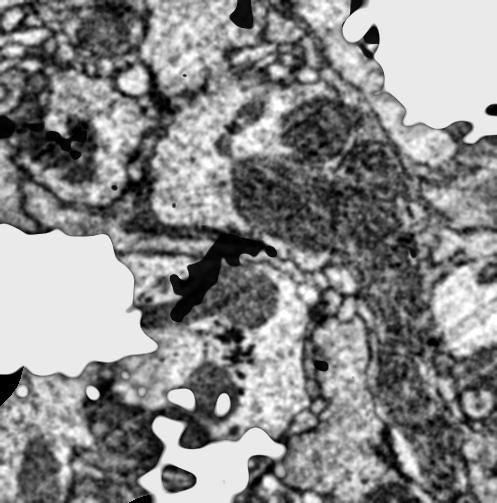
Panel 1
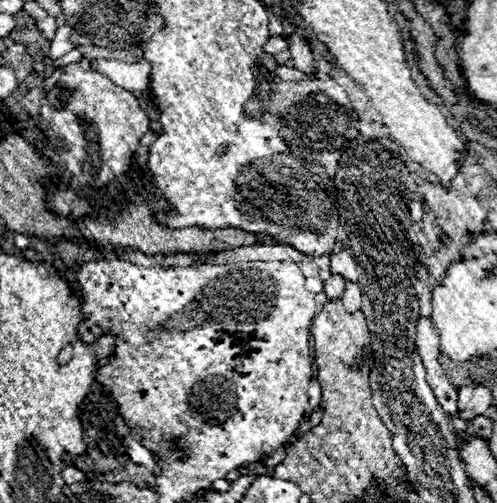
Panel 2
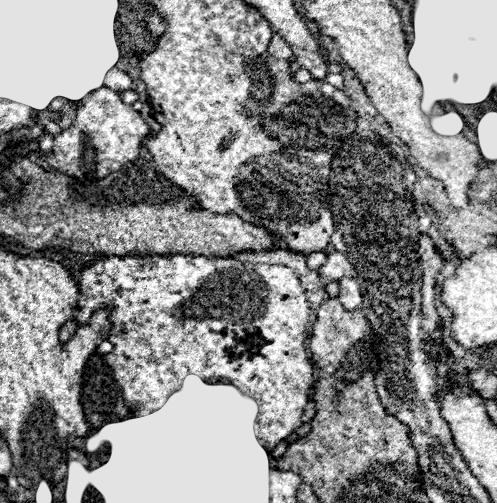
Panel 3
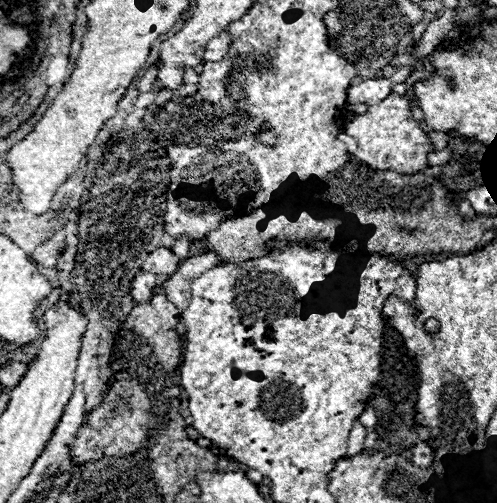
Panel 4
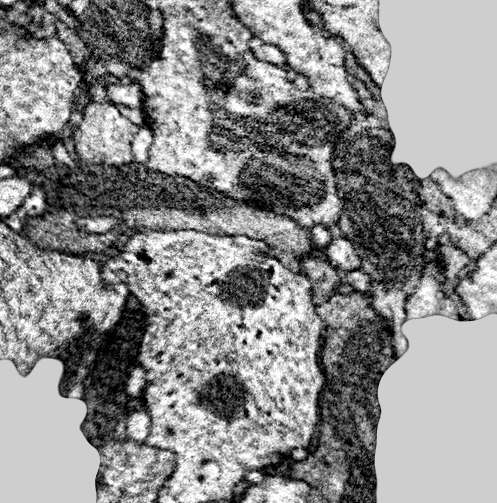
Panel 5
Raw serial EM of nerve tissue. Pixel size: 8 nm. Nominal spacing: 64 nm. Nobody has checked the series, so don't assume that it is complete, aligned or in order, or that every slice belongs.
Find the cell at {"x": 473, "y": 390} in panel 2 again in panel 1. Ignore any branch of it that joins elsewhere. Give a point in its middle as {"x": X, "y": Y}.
{"x": 477, "y": 404}

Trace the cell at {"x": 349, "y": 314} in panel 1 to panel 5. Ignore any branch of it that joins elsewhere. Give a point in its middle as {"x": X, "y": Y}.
{"x": 358, "y": 279}

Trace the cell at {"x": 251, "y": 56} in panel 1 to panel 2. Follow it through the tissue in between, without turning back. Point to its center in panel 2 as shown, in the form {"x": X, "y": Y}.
{"x": 275, "y": 44}

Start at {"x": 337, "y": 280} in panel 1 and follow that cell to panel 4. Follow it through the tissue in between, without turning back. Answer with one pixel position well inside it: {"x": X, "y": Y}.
{"x": 163, "y": 262}

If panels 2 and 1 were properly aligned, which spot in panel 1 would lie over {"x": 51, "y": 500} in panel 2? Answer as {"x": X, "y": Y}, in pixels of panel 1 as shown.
{"x": 58, "y": 487}

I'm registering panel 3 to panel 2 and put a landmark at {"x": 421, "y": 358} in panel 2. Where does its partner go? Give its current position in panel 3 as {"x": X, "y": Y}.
{"x": 425, "y": 352}

